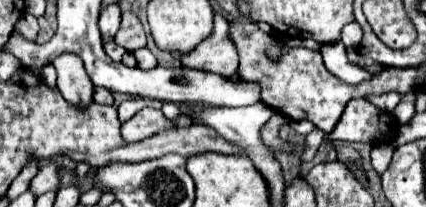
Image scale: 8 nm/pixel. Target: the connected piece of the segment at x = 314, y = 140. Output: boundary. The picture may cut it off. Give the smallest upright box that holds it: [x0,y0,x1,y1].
[302,129,326,161]

